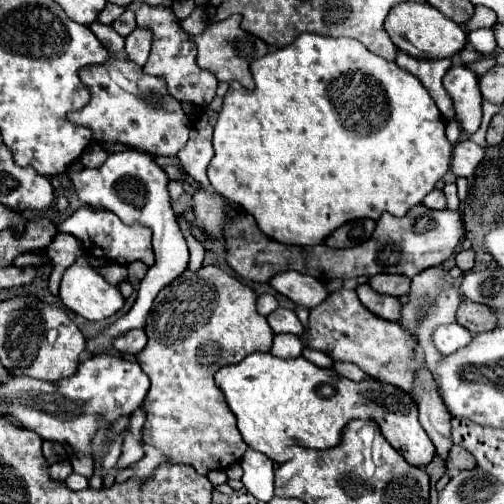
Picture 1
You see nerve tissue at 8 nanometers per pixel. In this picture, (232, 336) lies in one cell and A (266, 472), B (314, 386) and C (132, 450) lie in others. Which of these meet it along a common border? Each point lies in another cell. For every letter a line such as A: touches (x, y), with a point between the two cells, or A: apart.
A: touches (242, 455)
B: touches (225, 397)
C: touches (143, 424)

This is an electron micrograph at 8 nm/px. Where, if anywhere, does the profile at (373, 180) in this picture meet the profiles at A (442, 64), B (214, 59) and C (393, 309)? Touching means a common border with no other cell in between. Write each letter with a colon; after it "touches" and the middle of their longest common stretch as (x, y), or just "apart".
A: touches (423, 86)
B: touches (251, 75)
C: apart

